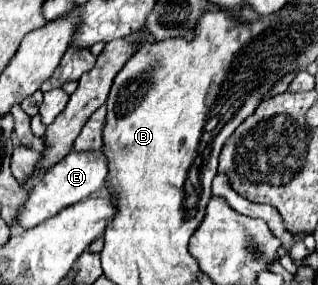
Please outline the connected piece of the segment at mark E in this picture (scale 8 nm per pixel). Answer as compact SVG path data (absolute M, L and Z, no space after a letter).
M104 150L70 152L62 162L52 166L46 174L42 174L42 178L38 178L38 182L34 182L30 186L30 194L24 200L24 204L16 216L16 224L20 224L20 228L24 228L24 230L38 226L40 222L52 218L54 214L64 210L66 206L72 206L80 200L86 200L90 194L104 188L106 174L108 174L108 166L106 166Z

